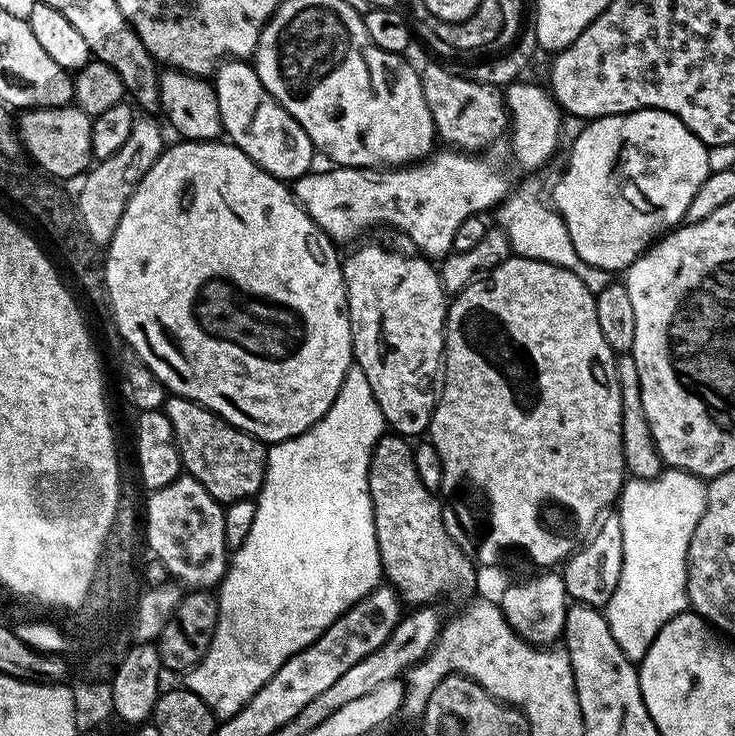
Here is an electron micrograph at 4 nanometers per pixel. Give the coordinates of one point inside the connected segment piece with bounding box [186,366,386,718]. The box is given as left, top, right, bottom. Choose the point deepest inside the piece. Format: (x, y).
(312, 554)

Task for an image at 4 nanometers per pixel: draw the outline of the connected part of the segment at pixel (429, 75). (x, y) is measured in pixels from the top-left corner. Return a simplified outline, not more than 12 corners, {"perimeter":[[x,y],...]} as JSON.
{"perimeter":[[419,69],[436,135],[480,154],[510,128],[504,92]]}

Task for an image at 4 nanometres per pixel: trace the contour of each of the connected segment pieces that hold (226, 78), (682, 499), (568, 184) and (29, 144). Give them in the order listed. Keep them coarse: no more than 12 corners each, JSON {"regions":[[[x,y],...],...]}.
{"regions":[[[255,67],[214,73],[223,135],[295,182],[313,167],[306,130]],[[661,471],[618,497],[622,578],[606,615],[644,659],[689,607],[705,481]],[[653,108],[589,120],[550,203],[627,270],[684,220],[706,145]],[[75,106],[18,120],[23,151],[57,181],[93,163],[93,117]]]}

